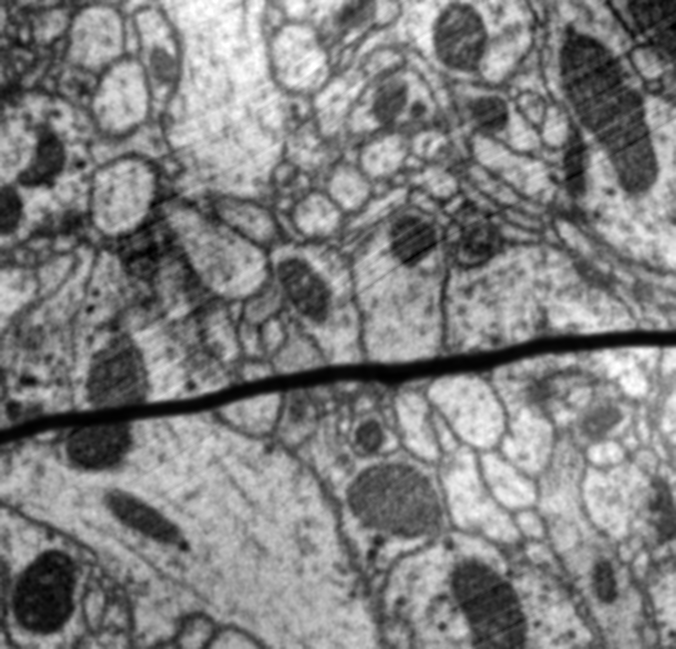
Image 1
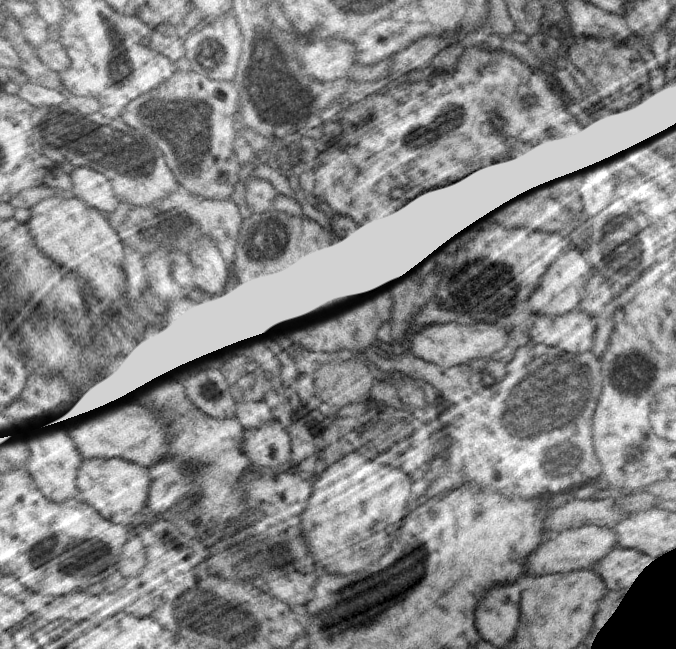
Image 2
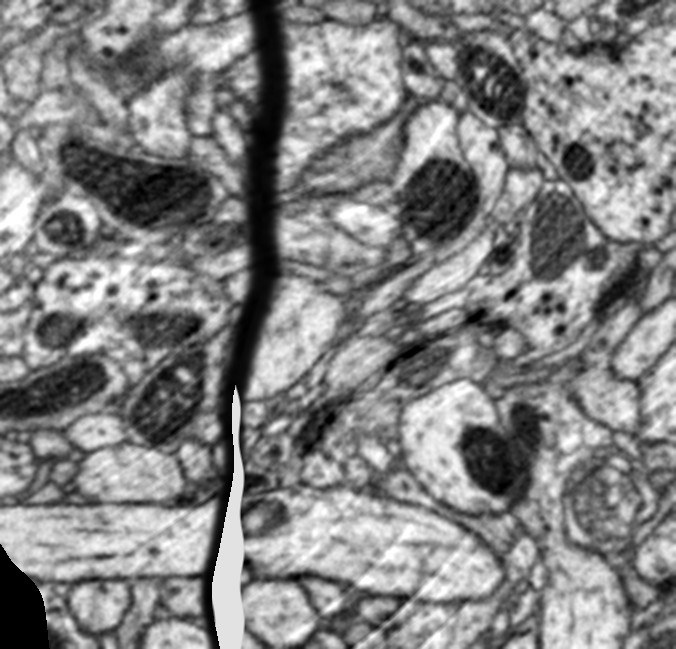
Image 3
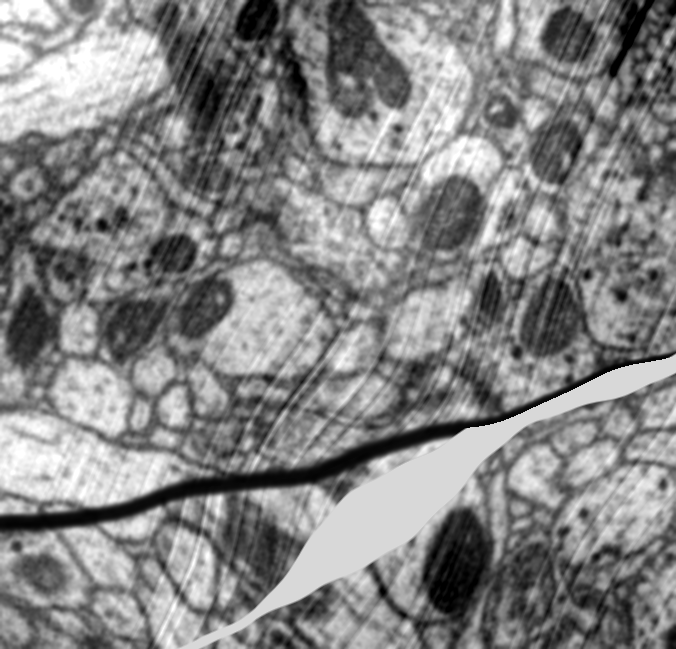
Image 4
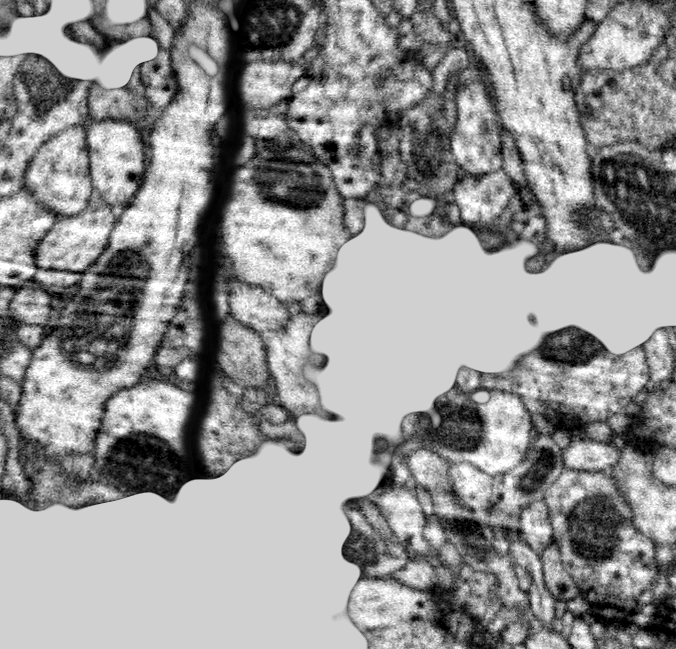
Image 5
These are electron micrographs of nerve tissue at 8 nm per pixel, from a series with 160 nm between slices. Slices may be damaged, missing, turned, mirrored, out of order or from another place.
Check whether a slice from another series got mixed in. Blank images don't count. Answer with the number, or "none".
none

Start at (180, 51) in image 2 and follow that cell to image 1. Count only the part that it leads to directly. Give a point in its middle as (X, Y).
(530, 78)

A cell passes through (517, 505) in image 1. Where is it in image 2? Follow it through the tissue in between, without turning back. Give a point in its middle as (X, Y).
(562, 287)

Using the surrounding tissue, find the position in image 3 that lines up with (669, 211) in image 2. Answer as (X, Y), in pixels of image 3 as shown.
(493, 10)

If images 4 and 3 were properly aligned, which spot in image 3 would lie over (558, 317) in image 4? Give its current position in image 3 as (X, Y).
(572, 241)

